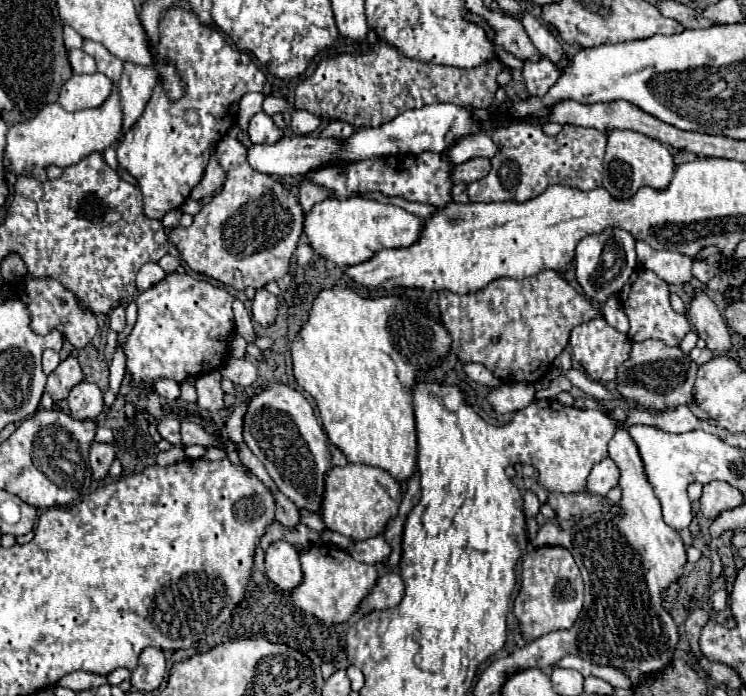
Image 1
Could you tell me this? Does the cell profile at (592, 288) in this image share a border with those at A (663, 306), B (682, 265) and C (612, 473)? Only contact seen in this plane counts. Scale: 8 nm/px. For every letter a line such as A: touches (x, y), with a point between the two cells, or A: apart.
A: touches (628, 280)
B: touches (636, 254)
C: apart

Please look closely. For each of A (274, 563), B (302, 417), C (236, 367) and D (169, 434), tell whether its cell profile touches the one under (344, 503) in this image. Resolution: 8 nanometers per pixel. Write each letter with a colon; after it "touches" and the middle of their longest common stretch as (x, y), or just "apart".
A: apart
B: touches (324, 490)
C: apart
D: apart

